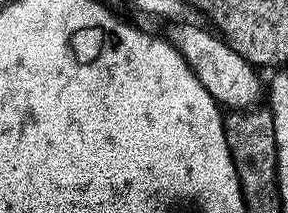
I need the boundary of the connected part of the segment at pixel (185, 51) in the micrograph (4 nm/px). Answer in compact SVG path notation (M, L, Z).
M176 23L171 27L170 40L172 46L186 59L186 63L198 75L198 83L210 91L217 105L228 111L251 109L257 104L260 97L261 74L238 51L228 46L227 41L215 35L210 29L199 29L189 23Z

